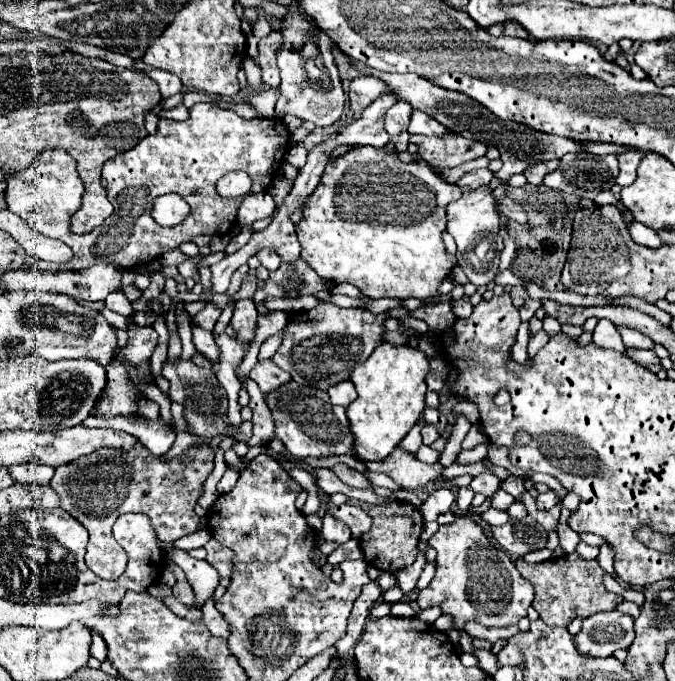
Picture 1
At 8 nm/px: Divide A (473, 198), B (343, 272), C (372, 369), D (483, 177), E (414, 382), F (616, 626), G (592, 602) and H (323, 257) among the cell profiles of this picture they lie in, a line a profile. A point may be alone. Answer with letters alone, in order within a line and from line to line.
A
B H
C E
D
F
G

